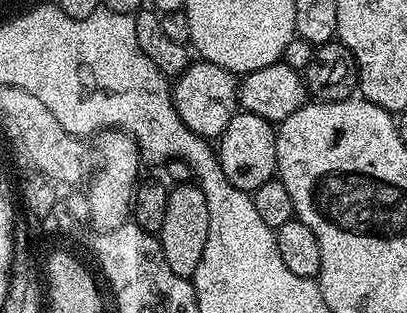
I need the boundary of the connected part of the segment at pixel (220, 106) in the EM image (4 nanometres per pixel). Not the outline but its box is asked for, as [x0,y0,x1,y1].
[173,59,239,139]

